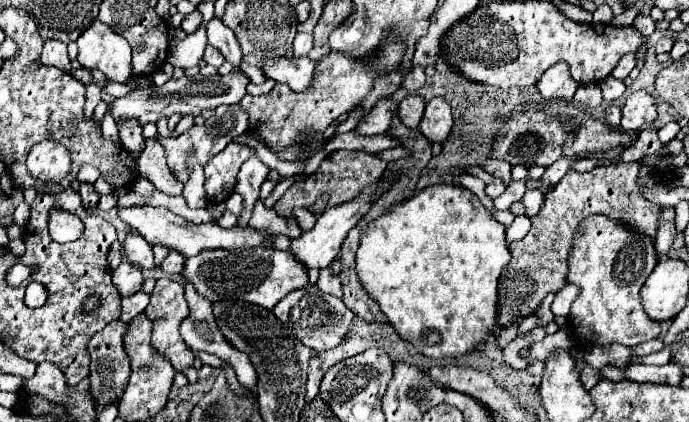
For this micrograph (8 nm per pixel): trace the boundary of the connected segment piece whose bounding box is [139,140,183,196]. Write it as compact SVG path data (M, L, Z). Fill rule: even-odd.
M147 140L145 150L139 156L139 172L143 178L155 184L157 190L169 194L169 196L181 196L183 194L183 184L173 178L169 172L167 160L165 160L165 150L157 140Z

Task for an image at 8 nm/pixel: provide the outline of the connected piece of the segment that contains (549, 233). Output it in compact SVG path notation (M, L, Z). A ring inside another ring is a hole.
M619 162L615 166L599 166L591 172L567 172L547 194L541 212L531 218L533 226L529 234L509 244L511 262L505 268L507 272L499 278L499 328L519 324L523 318L531 316L541 300L549 292L559 292L565 284L567 274L567 254L571 250L573 234L577 224L593 214L607 214L609 218L623 220L631 228L641 230L643 234L655 238L657 220L661 206L653 206L641 196L637 186L637 162Z

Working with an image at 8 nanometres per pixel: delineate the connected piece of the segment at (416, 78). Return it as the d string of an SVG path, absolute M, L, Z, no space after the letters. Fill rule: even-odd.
M413 68L411 72L407 72L405 74L405 80L403 80L403 88L407 88L407 90L417 90L417 88L421 88L425 84L425 70L423 68Z

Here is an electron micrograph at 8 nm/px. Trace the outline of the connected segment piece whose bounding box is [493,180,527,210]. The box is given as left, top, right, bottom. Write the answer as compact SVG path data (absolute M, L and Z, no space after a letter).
M513 180L511 186L509 186L509 188L499 196L499 198L493 200L495 208L497 208L497 210L507 210L513 202L519 202L519 200L523 198L525 190L527 190L527 188L525 188L525 180L519 180L519 182Z

